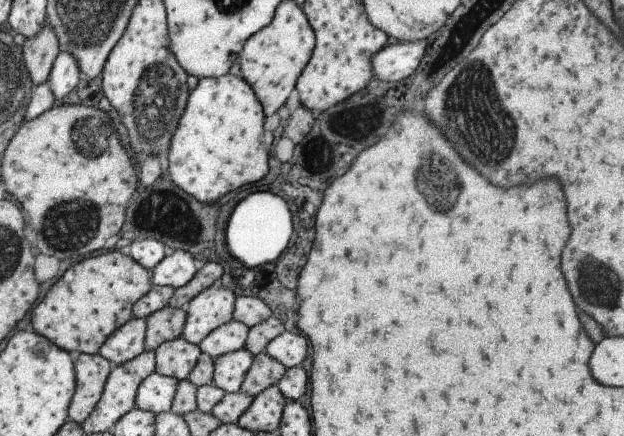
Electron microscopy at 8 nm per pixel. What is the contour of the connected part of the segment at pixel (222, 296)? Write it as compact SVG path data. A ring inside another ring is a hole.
M210 285L201 290L184 308L186 316L181 337L186 342L199 345L211 330L232 319L235 298L232 290L222 285Z

